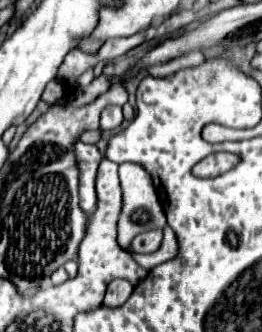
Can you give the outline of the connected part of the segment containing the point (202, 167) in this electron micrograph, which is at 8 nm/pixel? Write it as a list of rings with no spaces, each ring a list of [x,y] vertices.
[[[216,152],[206,156],[204,160],[200,160],[194,168],[192,174],[200,176],[200,178],[208,178],[208,176],[220,176],[224,172],[228,172],[230,168],[238,166],[238,154],[230,154],[230,152]]]

